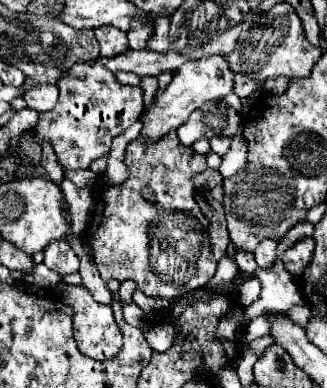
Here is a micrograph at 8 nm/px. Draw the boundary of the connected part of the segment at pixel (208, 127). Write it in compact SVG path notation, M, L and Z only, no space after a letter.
M208 102L204 108L194 110L186 124L182 124L176 132L184 146L192 146L198 138L212 136L242 136L242 116L230 108L226 102Z

